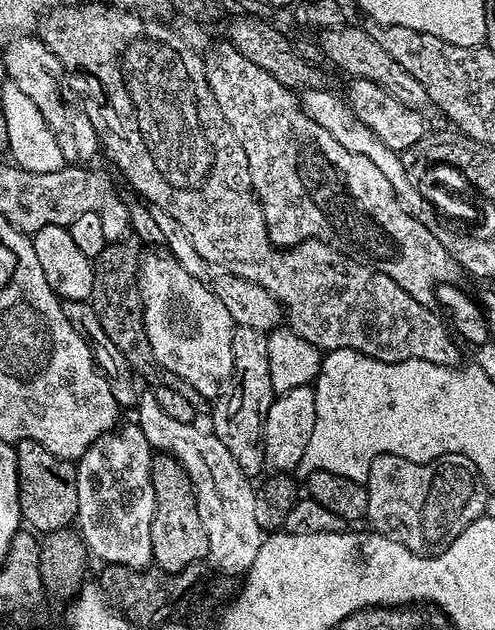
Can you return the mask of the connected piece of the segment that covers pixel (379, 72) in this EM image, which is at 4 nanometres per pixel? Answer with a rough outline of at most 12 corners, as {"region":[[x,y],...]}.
{"region":[[351,23],[320,29],[320,49],[349,78],[378,83],[407,109],[422,83]]}

